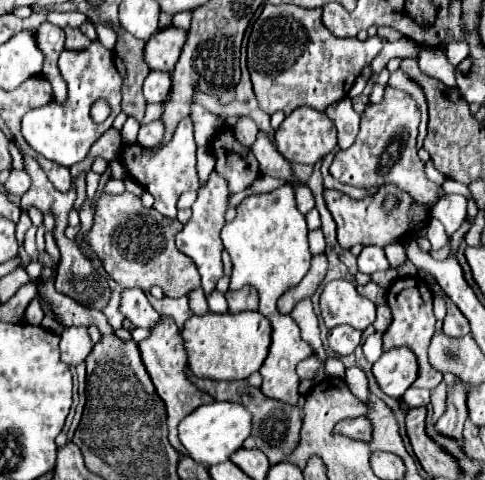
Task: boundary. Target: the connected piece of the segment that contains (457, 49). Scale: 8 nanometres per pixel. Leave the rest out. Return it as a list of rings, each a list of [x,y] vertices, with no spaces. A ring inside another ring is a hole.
[[[448,40],[444,46],[442,46],[442,52],[446,54],[446,58],[458,66],[466,56],[468,56],[468,44],[466,42],[458,42],[458,40]]]

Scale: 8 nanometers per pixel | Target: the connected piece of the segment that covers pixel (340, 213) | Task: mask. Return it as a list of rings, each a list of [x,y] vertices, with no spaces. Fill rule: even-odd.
[[[384,184],[382,188],[378,188],[376,194],[364,196],[362,200],[354,200],[338,190],[324,190],[324,200],[338,226],[338,242],[346,250],[352,248],[354,244],[362,244],[362,246],[376,244],[380,248],[386,248],[388,244],[406,244],[408,238],[412,238],[416,232],[426,228],[432,218],[428,208],[422,208],[422,204],[414,204],[414,200],[410,200],[410,194],[394,188],[394,184]],[[386,194],[396,194],[400,198],[400,206],[394,212],[382,210],[382,200]]]

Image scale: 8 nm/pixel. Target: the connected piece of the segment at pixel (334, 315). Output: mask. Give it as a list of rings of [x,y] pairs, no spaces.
[[[332,280],[320,294],[320,310],[326,328],[348,324],[356,330],[366,330],[376,318],[376,306],[360,296],[348,280]]]

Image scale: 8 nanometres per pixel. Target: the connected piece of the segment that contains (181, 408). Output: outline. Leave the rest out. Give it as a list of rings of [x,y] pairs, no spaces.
[[[160,316],[160,320],[150,328],[150,336],[144,338],[142,342],[138,342],[140,348],[140,356],[142,362],[156,386],[158,396],[164,400],[166,410],[168,410],[168,432],[170,432],[170,444],[174,448],[178,448],[182,454],[186,454],[182,450],[182,444],[178,440],[178,422],[190,414],[192,410],[196,410],[202,404],[210,404],[214,402],[214,398],[202,390],[198,390],[190,378],[188,378],[188,366],[186,366],[186,350],[182,346],[182,338],[180,338],[180,330],[176,326],[176,322],[170,316]]]

